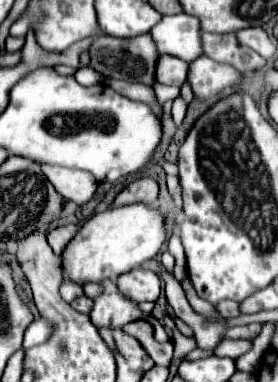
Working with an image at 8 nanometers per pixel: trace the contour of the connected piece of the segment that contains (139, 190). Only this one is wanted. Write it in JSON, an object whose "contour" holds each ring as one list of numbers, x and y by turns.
{"contour":[[139,178,139,180,133,180,127,188,123,188,121,194,117,194,117,198,113,200,113,208,137,204,137,202,155,206,157,194,159,194,159,186,153,178]]}

